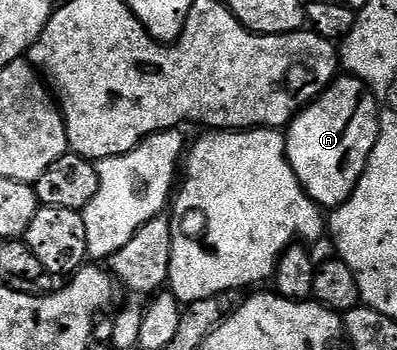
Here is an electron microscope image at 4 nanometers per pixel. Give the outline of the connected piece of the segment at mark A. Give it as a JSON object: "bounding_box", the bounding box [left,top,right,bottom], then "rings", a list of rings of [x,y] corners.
{"bounding_box":[288,76,380,208],"rings":[[[351,76],[333,78],[326,89],[288,123],[288,159],[302,188],[317,206],[335,208],[348,199],[370,160],[370,152],[374,152],[379,135],[380,104],[362,79]]]}

